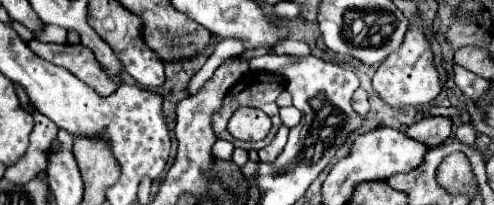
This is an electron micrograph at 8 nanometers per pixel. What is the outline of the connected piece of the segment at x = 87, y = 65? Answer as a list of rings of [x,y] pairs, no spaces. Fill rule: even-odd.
[[[31,40],[29,48],[43,60],[69,70],[81,82],[91,86],[97,94],[109,96],[117,90],[117,84],[107,78],[107,74],[97,64],[93,52],[83,44],[69,46],[69,44],[47,44],[39,40]]]

